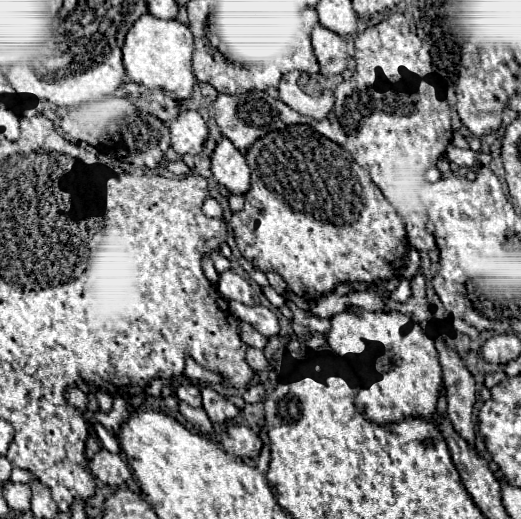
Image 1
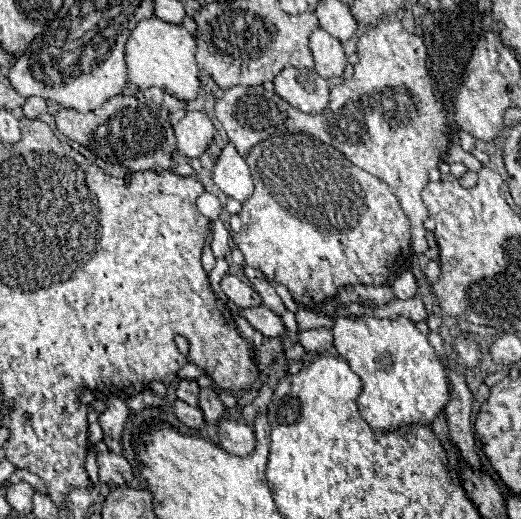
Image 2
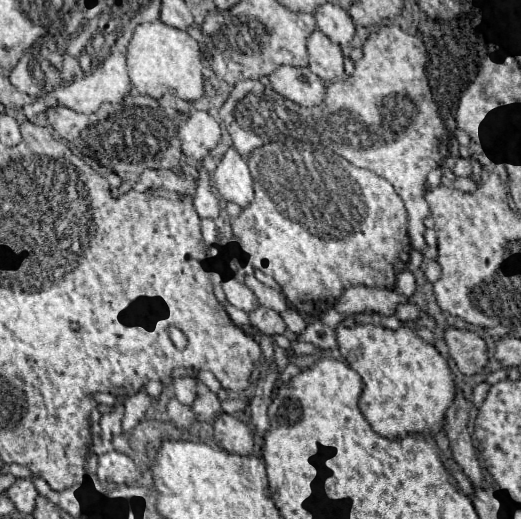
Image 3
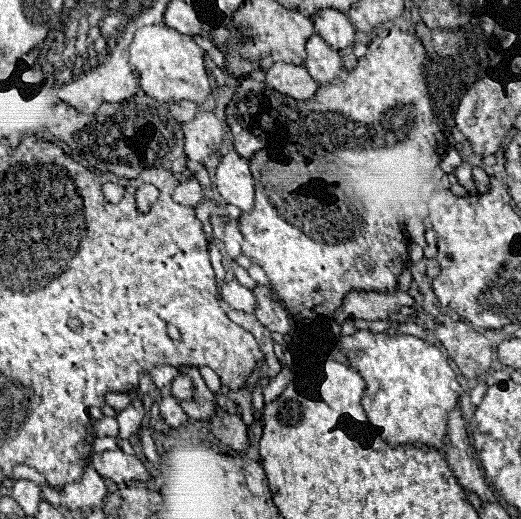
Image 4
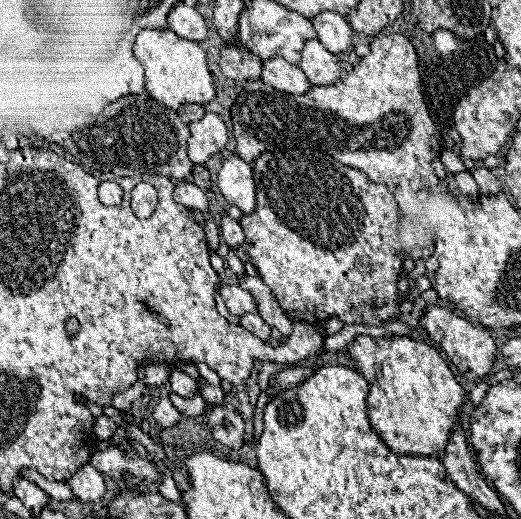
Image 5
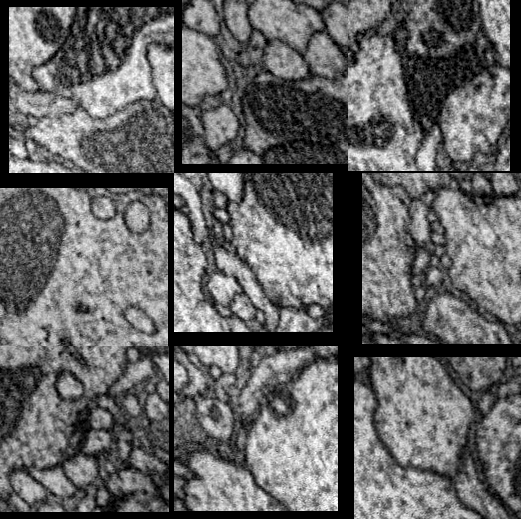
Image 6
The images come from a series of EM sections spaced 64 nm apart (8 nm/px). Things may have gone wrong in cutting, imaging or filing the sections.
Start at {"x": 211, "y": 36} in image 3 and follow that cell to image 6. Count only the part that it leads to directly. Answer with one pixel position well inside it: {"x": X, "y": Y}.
{"x": 280, "y": 19}

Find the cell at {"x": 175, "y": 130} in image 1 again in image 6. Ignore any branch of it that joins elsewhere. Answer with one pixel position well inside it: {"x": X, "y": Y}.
{"x": 221, "y": 126}

